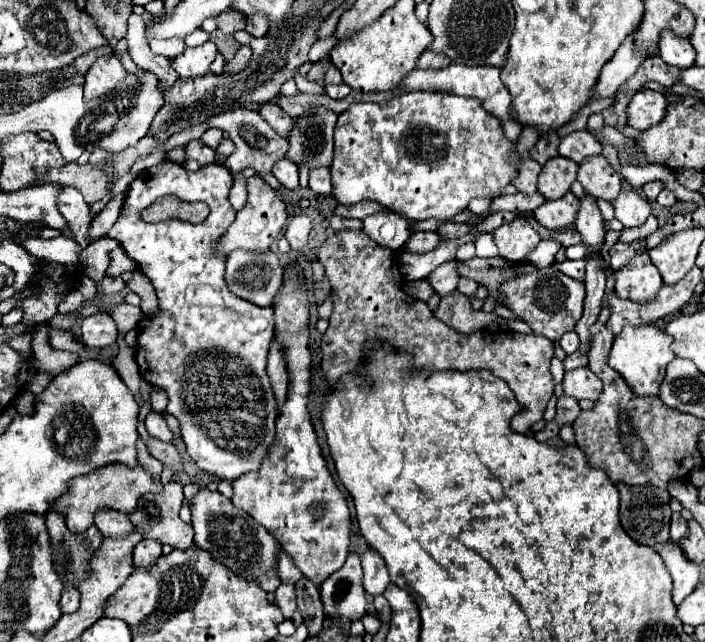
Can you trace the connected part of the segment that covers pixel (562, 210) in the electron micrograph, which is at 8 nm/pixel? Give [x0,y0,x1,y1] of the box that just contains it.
[533,193,579,229]

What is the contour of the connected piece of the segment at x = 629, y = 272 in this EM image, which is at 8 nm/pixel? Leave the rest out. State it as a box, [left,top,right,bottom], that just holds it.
[613,251,663,303]

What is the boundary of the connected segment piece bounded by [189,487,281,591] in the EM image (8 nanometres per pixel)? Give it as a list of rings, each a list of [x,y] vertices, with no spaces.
[[[201,489],[191,501],[191,521],[195,529],[195,545],[201,549],[207,549],[211,557],[225,567],[229,567],[233,573],[243,575],[247,581],[259,583],[265,591],[275,591],[281,585],[281,579],[277,577],[277,559],[279,559],[279,541],[267,533],[251,515],[231,505],[227,497],[223,497],[219,491]]]

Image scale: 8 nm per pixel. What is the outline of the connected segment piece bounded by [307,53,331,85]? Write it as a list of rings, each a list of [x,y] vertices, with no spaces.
[[[325,53],[317,63],[313,63],[311,71],[307,73],[307,81],[313,81],[313,83],[319,83],[319,85],[325,85],[325,73],[331,65],[331,59],[329,59],[329,53]]]

